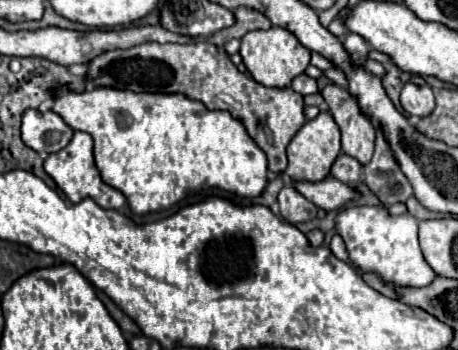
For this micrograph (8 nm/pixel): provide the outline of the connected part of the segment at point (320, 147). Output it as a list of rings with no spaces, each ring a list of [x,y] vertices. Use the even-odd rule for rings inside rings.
[[[320,112],[318,118],[308,120],[288,144],[288,168],[284,174],[290,176],[292,182],[318,182],[330,176],[330,168],[340,154],[340,130],[330,116],[330,112]]]

